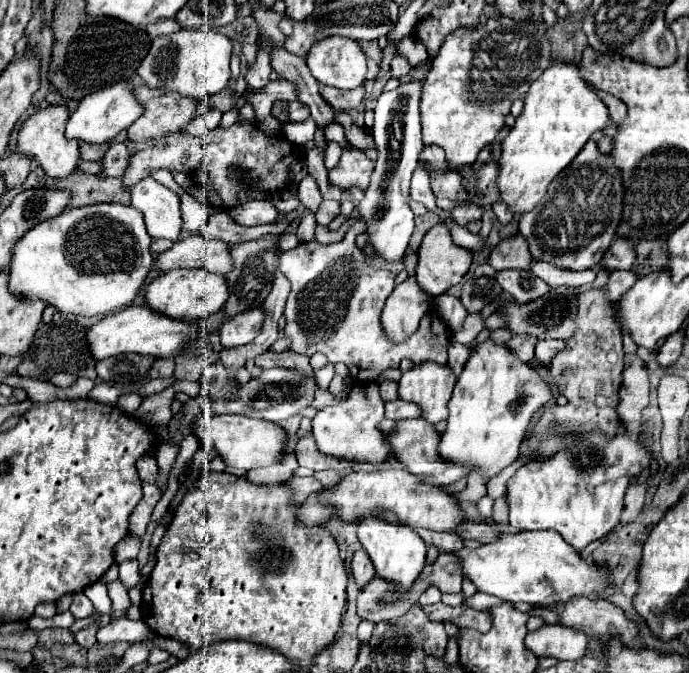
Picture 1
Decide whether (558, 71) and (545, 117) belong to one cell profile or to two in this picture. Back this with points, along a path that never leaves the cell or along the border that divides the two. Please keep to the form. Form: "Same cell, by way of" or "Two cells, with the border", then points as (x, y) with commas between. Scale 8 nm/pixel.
Same cell, by way of (553, 89)

